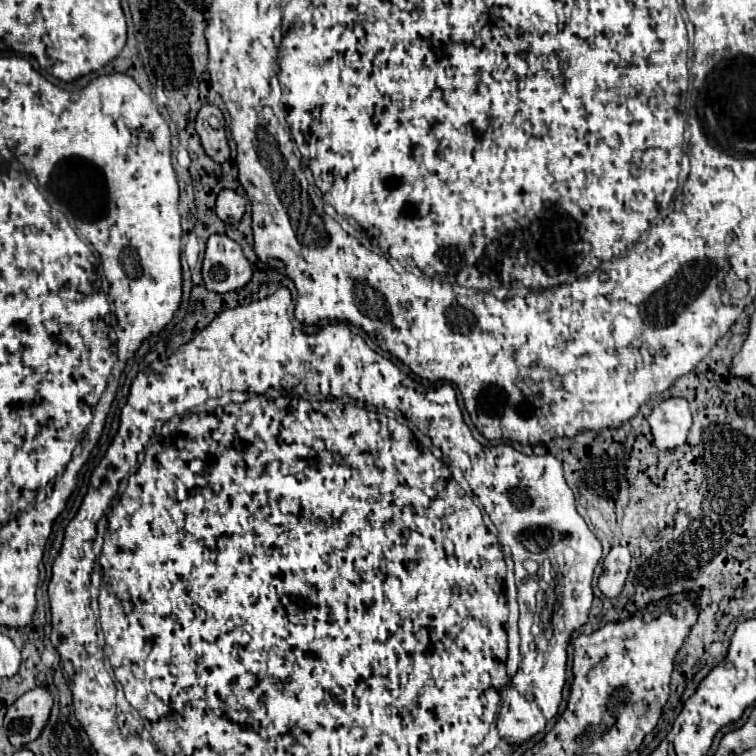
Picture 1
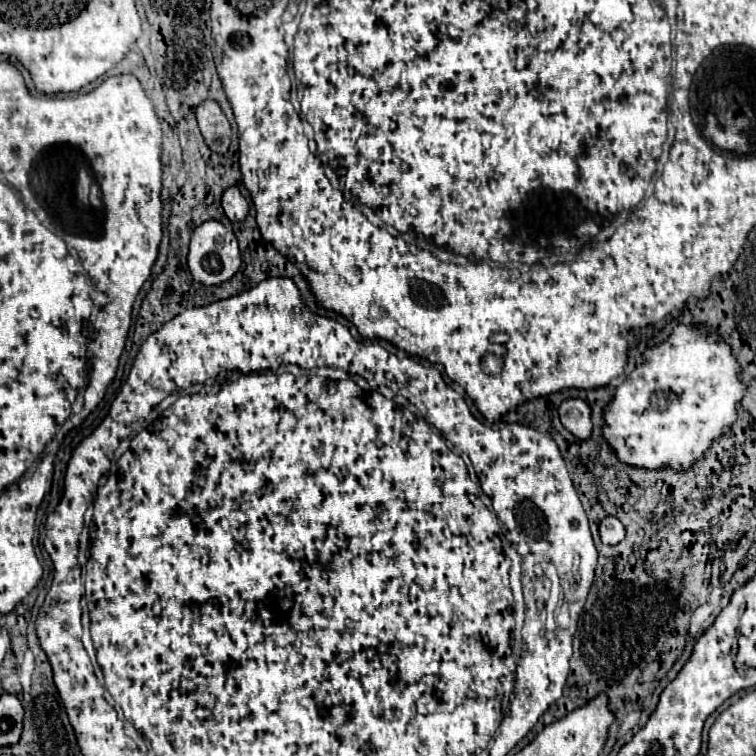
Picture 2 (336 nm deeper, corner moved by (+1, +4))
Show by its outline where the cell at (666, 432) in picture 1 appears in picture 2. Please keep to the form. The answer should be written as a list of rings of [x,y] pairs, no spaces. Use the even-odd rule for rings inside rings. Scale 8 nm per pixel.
[[[678,325],[666,343],[646,349],[648,363],[630,373],[630,377],[616,387],[616,395],[604,413],[604,437],[614,447],[620,461],[658,469],[670,465],[674,469],[690,467],[702,457],[708,445],[726,433],[736,419],[736,403],[744,397],[746,387],[738,381],[738,363],[726,343],[720,343],[714,333],[704,331],[702,325]]]

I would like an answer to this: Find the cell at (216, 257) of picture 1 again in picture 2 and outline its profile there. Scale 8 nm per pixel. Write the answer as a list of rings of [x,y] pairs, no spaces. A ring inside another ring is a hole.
[[[206,221],[194,229],[190,241],[190,253],[188,253],[188,269],[196,281],[204,285],[222,285],[238,271],[240,263],[242,257],[238,249],[238,239],[220,221]]]

